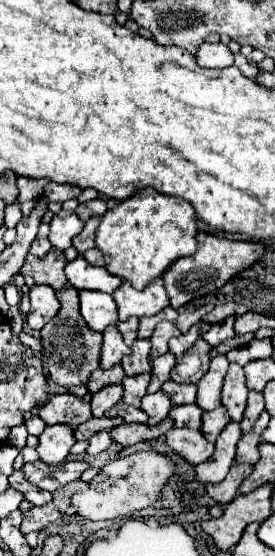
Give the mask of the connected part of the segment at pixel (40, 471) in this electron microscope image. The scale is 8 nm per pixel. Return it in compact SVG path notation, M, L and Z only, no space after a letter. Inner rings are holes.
M43 461L23 465L25 477L33 485L39 485L41 489L45 489L49 493L55 493L63 485L79 479L85 473L85 469L89 469L89 463L83 463L83 461L69 461L69 463L55 465L55 467L45 465Z

